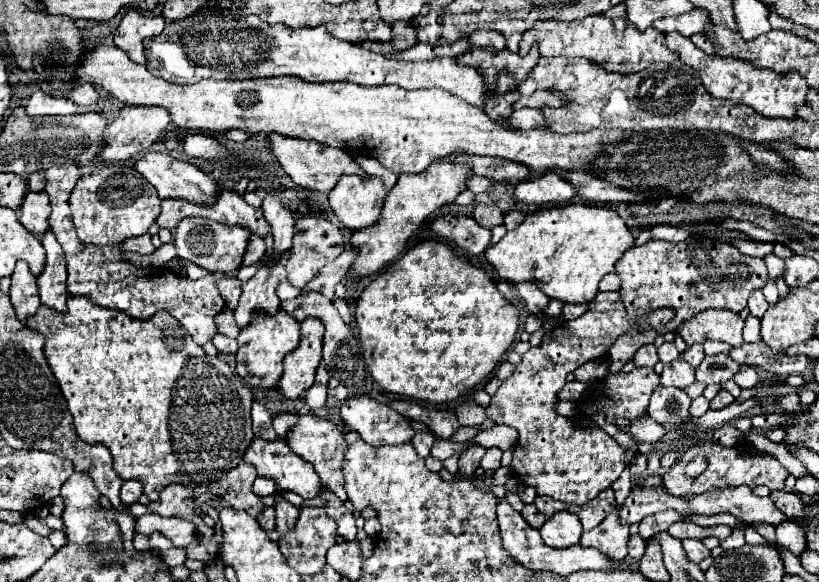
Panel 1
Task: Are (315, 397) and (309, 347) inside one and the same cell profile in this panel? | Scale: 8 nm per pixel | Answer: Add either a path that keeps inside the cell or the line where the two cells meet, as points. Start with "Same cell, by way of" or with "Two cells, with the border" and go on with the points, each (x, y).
Two cells, with the border (302, 398), (303, 395), (305, 395), (305, 393), (311, 388), (311, 385), (315, 382), (318, 366), (321, 364), (321, 361), (323, 361)

